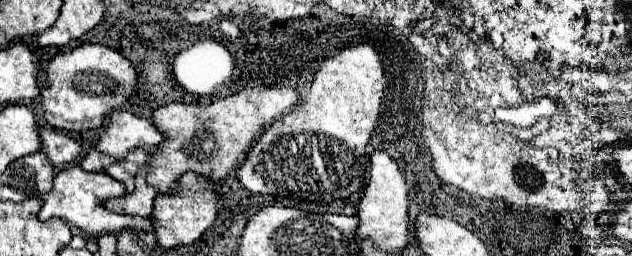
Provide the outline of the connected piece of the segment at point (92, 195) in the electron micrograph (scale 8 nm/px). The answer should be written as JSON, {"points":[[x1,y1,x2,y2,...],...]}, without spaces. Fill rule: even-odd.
{"points":[[80,166,62,170,54,178,52,190,44,196,44,204,38,212,40,220,50,220,50,218,62,218,64,222,70,222,72,226,80,228,86,238,92,236,102,236,102,234,120,234,126,228,138,230,138,232,154,232,156,224,152,218,134,218,134,216,124,216,124,214,114,214,104,206,104,200,110,200,114,196,126,194,126,188,118,184,114,178,110,178,106,172,90,174,84,172]]}

